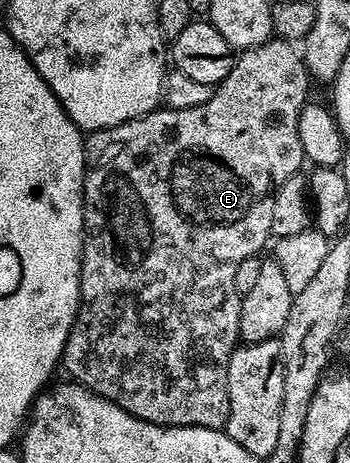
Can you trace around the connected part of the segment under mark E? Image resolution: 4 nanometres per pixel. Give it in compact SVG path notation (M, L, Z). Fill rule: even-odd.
M277 36L271 37L270 41L252 46L248 50L241 51L235 57L234 66L228 72L228 76L223 82L218 83L216 89L211 93L210 99L202 106L196 108L184 108L183 110L172 110L169 108L159 108L150 111L149 114L143 114L141 118L133 118L131 122L122 122L119 126L113 126L107 130L93 131L85 139L86 143L86 178L82 181L82 201L84 203L84 245L82 248L82 283L80 284L80 292L82 300L78 304L78 315L74 321L74 327L70 329L70 335L66 341L66 347L60 359L60 366L67 370L69 377L86 386L88 389L99 394L101 398L107 398L110 402L115 402L120 408L124 408L132 416L136 416L145 422L151 422L157 426L199 426L200 428L208 428L209 430L222 430L228 420L228 412L230 411L230 401L228 400L228 392L226 385L228 384L228 360L232 356L232 352L239 345L238 325L240 324L240 308L242 307L242 295L236 292L236 284L234 277L236 276L236 268L240 268L241 262L255 257L259 253L258 249L271 241L272 235L272 204L274 196L278 193L278 187L287 182L288 179L295 177L299 173L298 170L304 166L304 155L302 153L302 145L300 144L300 128L298 127L298 117L302 111L302 107L308 101L310 86L312 87L312 79L310 72L306 68L306 62L302 58L299 47L295 43L285 41Z

